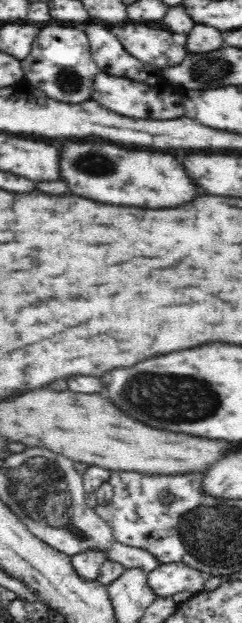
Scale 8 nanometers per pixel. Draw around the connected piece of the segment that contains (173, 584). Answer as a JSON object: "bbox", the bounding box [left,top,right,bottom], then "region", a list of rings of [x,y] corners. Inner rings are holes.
{"bbox":[148,563,208,598],"region":[[[182,563],[162,564],[154,571],[148,572],[148,585],[159,597],[167,598],[175,593],[190,591],[193,594],[204,591],[208,576],[199,569]]]}

